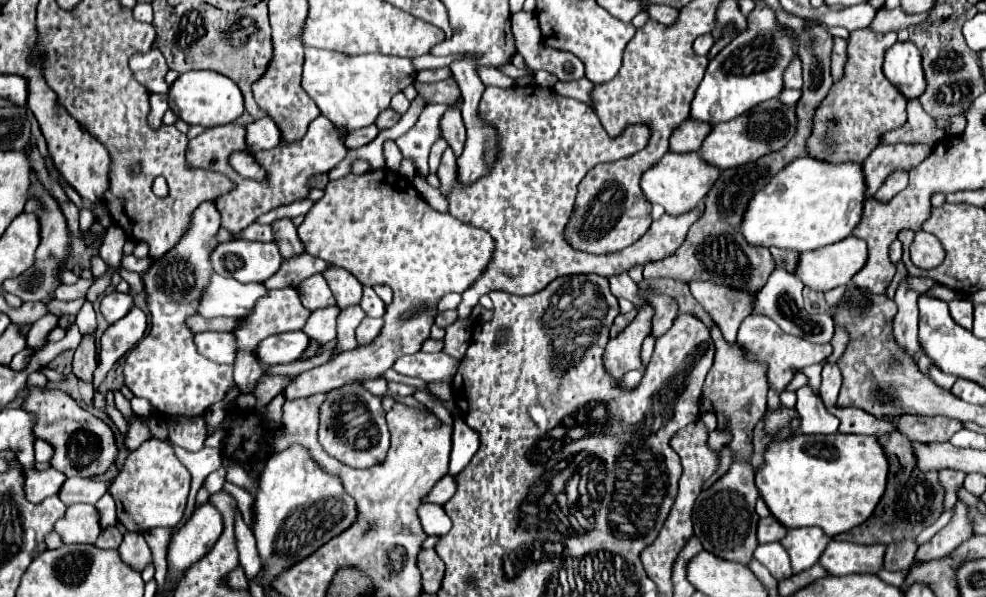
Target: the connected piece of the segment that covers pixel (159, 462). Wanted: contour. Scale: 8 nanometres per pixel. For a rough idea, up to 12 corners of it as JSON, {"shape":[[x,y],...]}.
{"shape":[[148,439],[110,481],[126,531],[174,527],[192,475]]}

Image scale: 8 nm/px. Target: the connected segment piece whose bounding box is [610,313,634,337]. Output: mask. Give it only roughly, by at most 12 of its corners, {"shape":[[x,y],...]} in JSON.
{"shape":[[632,313],[618,315],[610,327],[610,337],[616,337],[634,319]]}

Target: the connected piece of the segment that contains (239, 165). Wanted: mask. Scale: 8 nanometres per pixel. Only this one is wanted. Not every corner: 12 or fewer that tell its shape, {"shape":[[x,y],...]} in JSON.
{"shape":[[232,155],[232,167],[252,179],[264,179],[250,155]]}

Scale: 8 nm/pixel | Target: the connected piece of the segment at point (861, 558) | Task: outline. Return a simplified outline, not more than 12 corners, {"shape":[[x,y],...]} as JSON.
{"shape":[[832,541],[820,563],[832,575],[878,573],[886,545]]}

